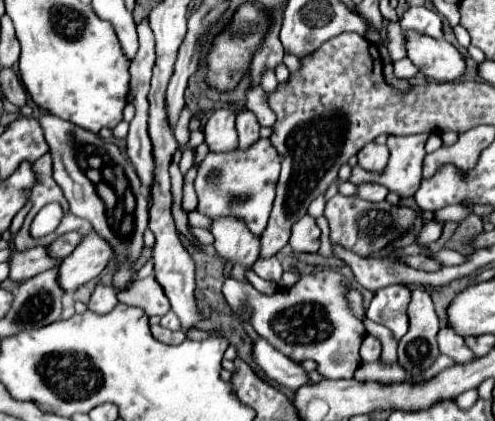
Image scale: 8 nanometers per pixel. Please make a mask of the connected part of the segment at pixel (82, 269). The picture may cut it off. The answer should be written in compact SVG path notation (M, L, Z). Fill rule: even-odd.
M87 234L81 244L59 264L57 284L63 292L75 292L85 282L93 280L105 264L111 260L111 248L107 248L101 236Z

